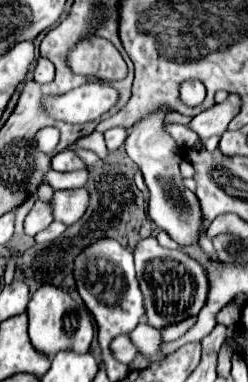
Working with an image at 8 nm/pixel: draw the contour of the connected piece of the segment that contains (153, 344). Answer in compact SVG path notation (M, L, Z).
M141 322L131 334L131 340L137 342L137 346L141 348L141 354L147 356L151 360L151 364L161 364L165 354L163 354L163 338L161 332L157 332L153 326L149 326L147 322Z

